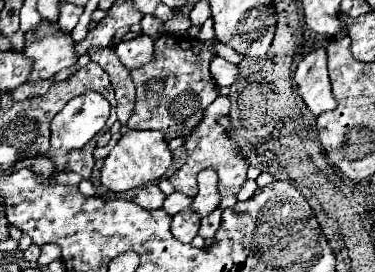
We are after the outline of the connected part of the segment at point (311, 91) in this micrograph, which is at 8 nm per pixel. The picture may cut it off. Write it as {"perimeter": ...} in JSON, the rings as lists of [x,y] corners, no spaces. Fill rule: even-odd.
{"perimeter":[[[317,48],[303,56],[303,60],[295,68],[295,86],[301,100],[317,118],[319,114],[333,110],[337,100],[331,92],[331,82],[327,76],[327,54],[325,48]]]}

